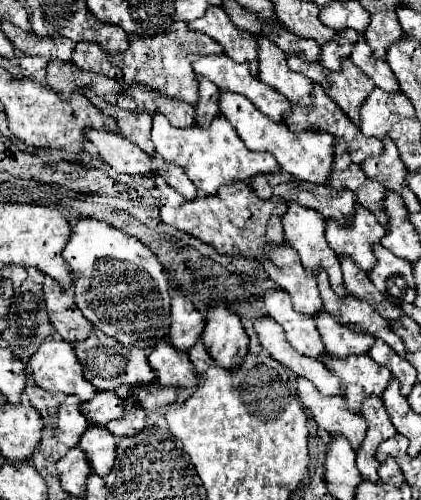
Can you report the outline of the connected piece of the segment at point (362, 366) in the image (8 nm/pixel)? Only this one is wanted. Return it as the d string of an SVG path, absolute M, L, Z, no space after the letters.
M321 354L317 358L321 364L325 364L327 370L331 370L337 378L341 378L341 386L345 390L345 400L349 410L359 412L361 400L367 394L381 396L387 388L391 374L385 366L373 362L367 354L353 354L345 360L337 360L329 354Z

